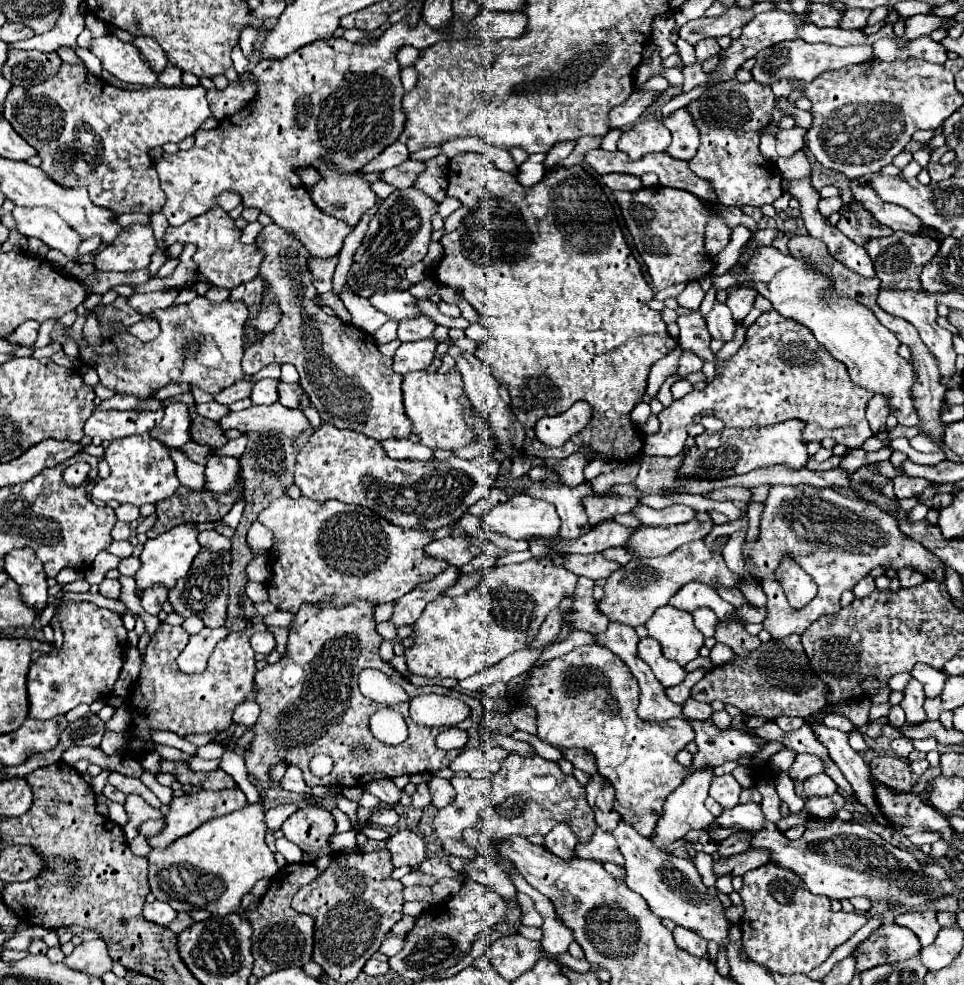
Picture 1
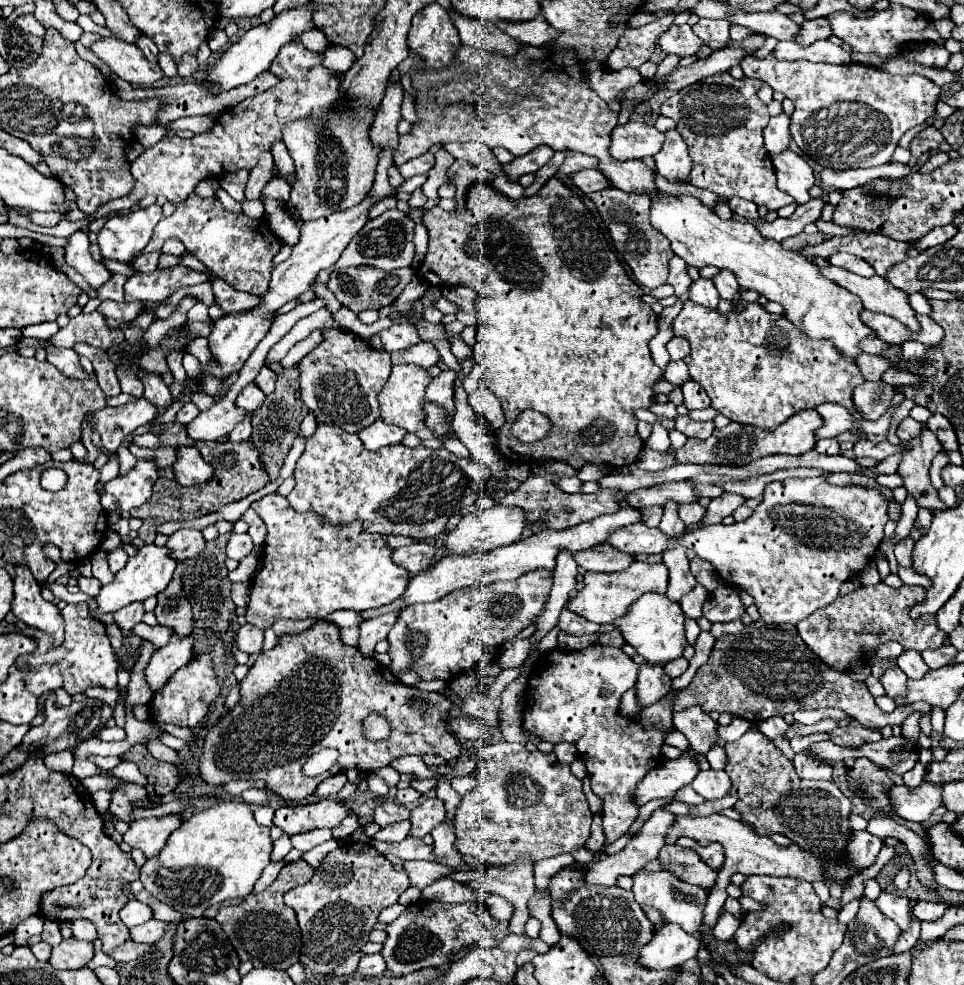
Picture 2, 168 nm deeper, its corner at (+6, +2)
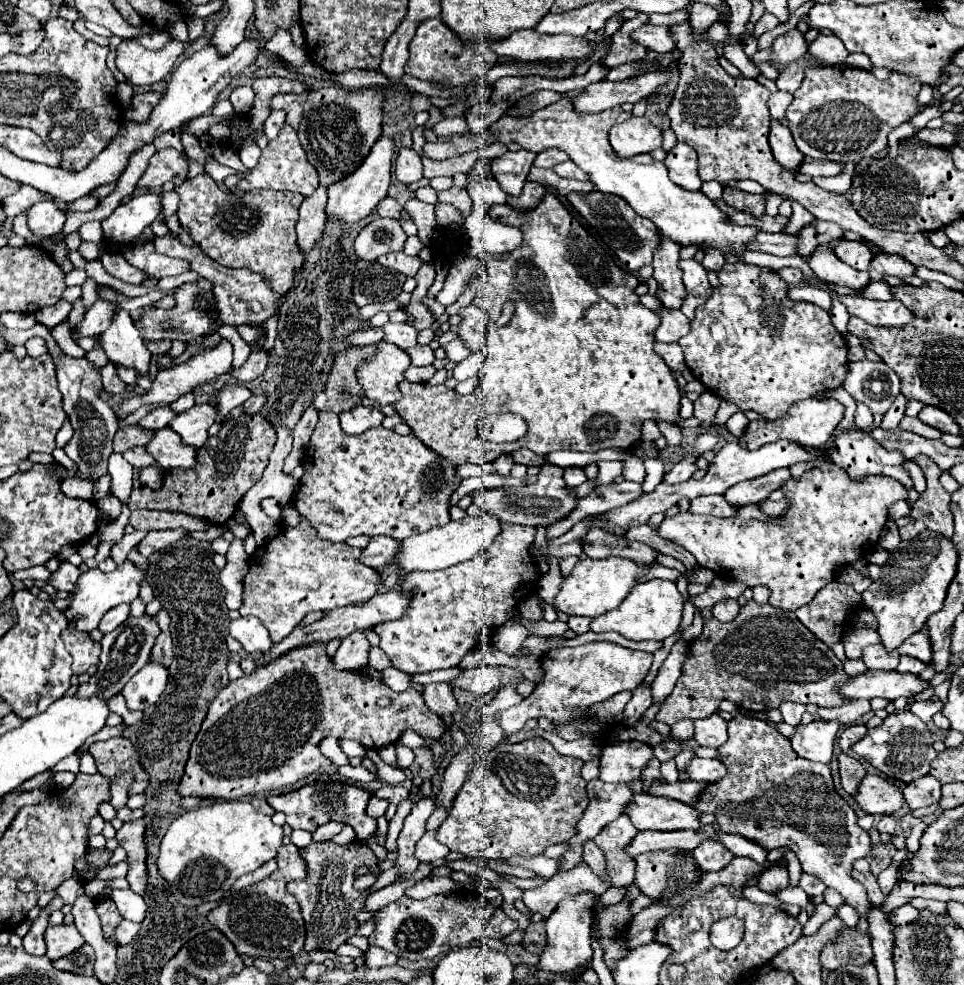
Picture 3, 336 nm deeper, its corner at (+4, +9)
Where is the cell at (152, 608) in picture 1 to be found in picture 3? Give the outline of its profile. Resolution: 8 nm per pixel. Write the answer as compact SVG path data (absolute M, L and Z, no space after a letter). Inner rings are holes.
M119 604L119 606L111 608L111 610L101 618L101 622L99 622L97 628L99 628L103 634L107 634L107 632L115 630L119 624L123 624L123 622L127 620L127 616L129 616L129 604Z

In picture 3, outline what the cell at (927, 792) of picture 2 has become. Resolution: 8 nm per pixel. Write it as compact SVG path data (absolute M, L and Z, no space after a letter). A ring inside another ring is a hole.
M869 774L859 782L857 794L853 798L857 800L857 806L863 812L879 816L899 810L905 802L899 788L895 788L893 784L889 784L879 776L869 776Z

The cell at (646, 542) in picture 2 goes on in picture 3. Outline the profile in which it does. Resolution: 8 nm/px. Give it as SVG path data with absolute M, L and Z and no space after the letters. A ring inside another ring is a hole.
M821 464L821 466L815 466L815 468L807 470L807 472L803 472L803 476L801 476L799 482L795 482L795 480L791 478L791 480L783 486L783 494L785 494L785 498L791 500L791 508L789 508L783 516L777 516L773 522L759 522L759 520L749 520L749 522L745 522L745 520L741 520L741 518L717 518L717 516L697 516L697 514L691 514L691 512L679 512L679 514L675 514L675 516L665 516L665 520L663 520L663 524L657 528L657 532L659 532L659 536L663 536L663 538L667 538L667 540L673 540L673 542L681 544L683 548L687 548L687 550L695 556L695 560L697 560L697 564L699 564L701 568L709 568L709 570L713 570L715 574L721 574L721 572L723 572L727 578L731 578L731 580L741 580L741 582L745 582L747 586L765 584L765 586L771 590L771 598L769 598L771 606L783 608L783 610L797 610L799 606L809 604L809 602L813 600L813 596L815 596L827 582L833 580L835 568L839 568L839 566L843 566L843 564L851 564L853 560L865 556L865 554L869 552L869 548L873 548L873 546L877 544L877 540L879 540L879 536L881 536L881 530L883 530L885 522L887 522L887 508L889 508L893 502L907 498L907 490L905 490L897 480L893 480L893 478L869 476L865 482L851 482L849 476L847 476L841 468L837 468L835 464Z

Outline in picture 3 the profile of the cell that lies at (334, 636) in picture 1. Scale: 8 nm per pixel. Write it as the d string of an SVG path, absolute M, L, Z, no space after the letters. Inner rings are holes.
M309 644L283 654L275 662L255 670L251 676L243 676L217 692L209 706L209 714L203 720L195 742L191 744L185 774L177 792L183 798L197 796L221 800L281 792L289 786L299 786L309 774L323 772L331 766L331 760L325 758L317 748L321 738L333 734L335 738L355 738L365 748L383 748L395 744L407 728L435 740L439 740L445 732L443 720L429 712L421 692L415 688L393 692L381 680L369 680L361 672L339 672L325 654L325 644ZM383 696L391 698L393 704L387 708L377 706L377 700Z

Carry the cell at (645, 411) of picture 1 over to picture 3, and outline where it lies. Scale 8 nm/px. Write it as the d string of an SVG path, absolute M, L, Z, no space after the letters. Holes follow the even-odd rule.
M657 422L657 424L659 424L659 430L661 430L661 434L665 436L665 440L667 440L669 446L681 446L683 436L681 436L679 426L675 426L675 424L667 424L667 422Z

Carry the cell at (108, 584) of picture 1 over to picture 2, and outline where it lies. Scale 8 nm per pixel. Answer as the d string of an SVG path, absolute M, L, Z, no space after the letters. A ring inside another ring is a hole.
M79 577L79 589L81 589L83 593L87 593L87 595L97 595L97 591L101 591L101 583L99 583L99 579L95 579L95 577L91 577L91 579Z

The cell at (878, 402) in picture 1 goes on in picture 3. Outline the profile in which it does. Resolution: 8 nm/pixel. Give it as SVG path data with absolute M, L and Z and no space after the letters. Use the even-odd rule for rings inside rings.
M867 358L849 362L849 372L843 388L875 414L885 414L899 394L899 378L885 362L871 362Z

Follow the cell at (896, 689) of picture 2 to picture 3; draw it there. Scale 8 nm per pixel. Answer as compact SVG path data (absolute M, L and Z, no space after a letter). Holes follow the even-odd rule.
M873 644L863 648L861 660L867 668L879 668L879 670L895 670L895 666L899 664L899 654L897 650L887 652L883 646Z

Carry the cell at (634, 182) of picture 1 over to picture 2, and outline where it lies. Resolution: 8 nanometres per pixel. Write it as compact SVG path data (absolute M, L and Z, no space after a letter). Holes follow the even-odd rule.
M583 169L575 175L571 175L575 185L583 191L583 193L593 193L593 191L601 191L601 189L609 189L611 183L609 179L605 179L605 175L601 175L599 169Z

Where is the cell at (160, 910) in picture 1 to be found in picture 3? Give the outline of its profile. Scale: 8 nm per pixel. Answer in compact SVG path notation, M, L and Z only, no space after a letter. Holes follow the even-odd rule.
M113 890L113 902L125 920L141 922L145 918L147 906L139 894L131 890Z

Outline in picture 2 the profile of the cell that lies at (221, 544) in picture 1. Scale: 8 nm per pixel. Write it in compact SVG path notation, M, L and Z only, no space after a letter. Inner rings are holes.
M179 529L167 541L167 547L171 549L171 555L175 561L201 555L201 551L205 551L205 545L207 543L203 539L203 533L193 529Z

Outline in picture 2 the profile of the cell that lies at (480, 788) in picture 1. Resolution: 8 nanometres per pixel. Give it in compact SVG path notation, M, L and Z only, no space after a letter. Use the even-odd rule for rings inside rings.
M455 777L455 779L451 779L451 787L459 793L459 797L465 797L475 787L475 783L477 783L475 777Z

